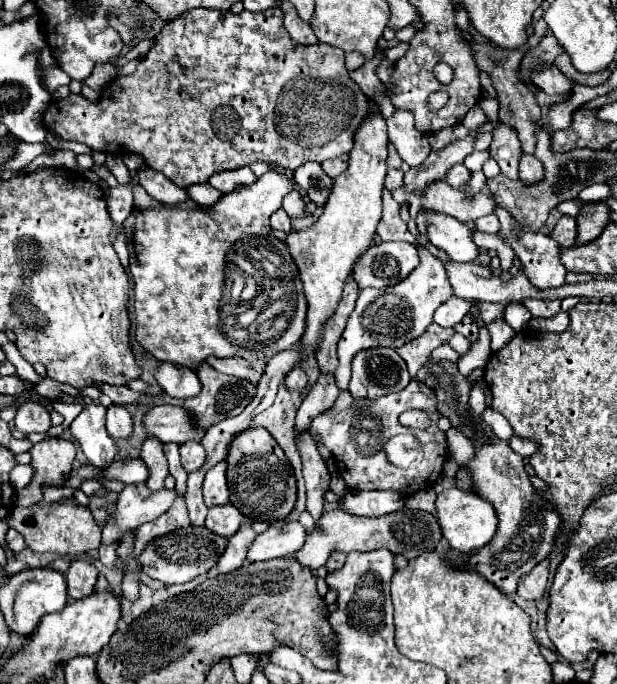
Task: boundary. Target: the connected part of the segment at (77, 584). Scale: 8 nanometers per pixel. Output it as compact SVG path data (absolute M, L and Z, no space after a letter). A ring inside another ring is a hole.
M74 558L66 572L68 596L74 600L78 600L80 596L88 596L88 592L94 592L96 578L98 570L86 558Z

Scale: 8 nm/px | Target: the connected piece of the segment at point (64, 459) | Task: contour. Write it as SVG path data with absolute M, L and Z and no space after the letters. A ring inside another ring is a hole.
M48 438L32 446L32 466L36 470L34 478L38 484L58 486L66 476L70 476L72 462L76 456L76 446L64 438Z

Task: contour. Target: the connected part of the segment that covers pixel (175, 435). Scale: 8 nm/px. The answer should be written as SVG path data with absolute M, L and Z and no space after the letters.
M154 406L144 414L142 424L146 428L146 436L154 436L164 444L182 444L186 440L200 442L204 432L204 428L190 428L186 410L178 406Z

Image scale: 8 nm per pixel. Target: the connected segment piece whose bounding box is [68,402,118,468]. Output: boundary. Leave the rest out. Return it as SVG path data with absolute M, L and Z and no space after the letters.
M86 402L84 410L76 416L68 430L80 442L86 458L98 468L110 464L118 454L118 446L106 434L106 408L100 404Z

